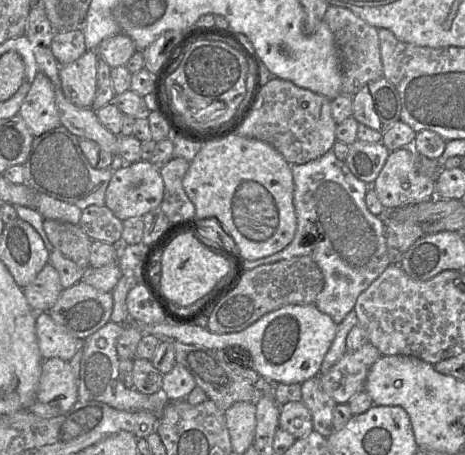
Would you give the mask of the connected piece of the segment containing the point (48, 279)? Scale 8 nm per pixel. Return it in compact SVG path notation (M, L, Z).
M49 263L28 286L23 288L29 305L36 312L48 311L56 303L62 291L59 274Z

